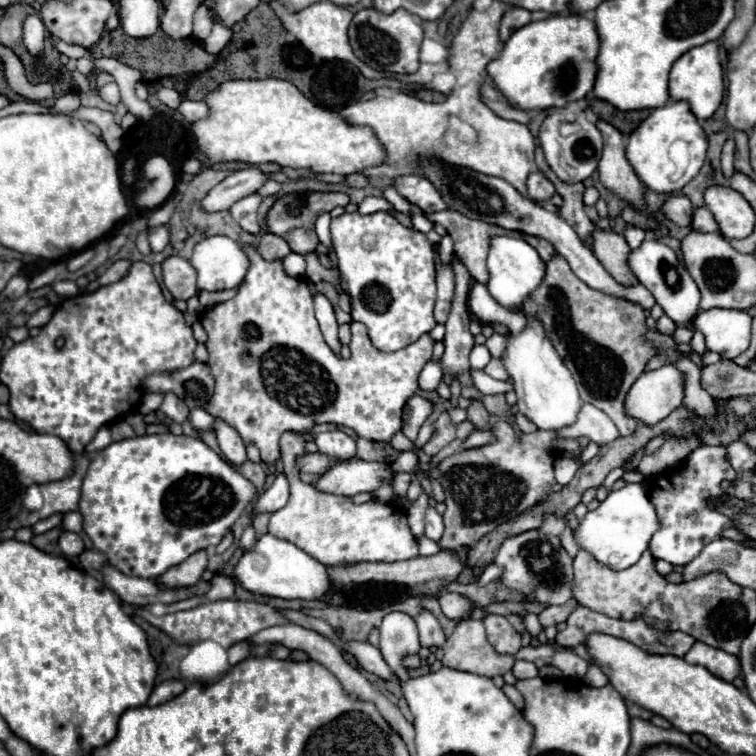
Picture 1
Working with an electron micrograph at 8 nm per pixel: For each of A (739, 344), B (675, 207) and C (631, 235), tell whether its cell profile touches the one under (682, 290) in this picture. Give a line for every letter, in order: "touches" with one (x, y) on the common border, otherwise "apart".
A: touches (693, 318)
B: apart
C: touches (641, 244)

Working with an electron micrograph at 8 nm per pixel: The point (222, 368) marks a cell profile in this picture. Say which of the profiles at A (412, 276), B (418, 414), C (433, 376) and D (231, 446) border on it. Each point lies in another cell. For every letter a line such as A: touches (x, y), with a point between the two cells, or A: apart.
A: touches (390, 351)
B: touches (403, 408)
C: touches (419, 373)
D: touches (233, 429)

